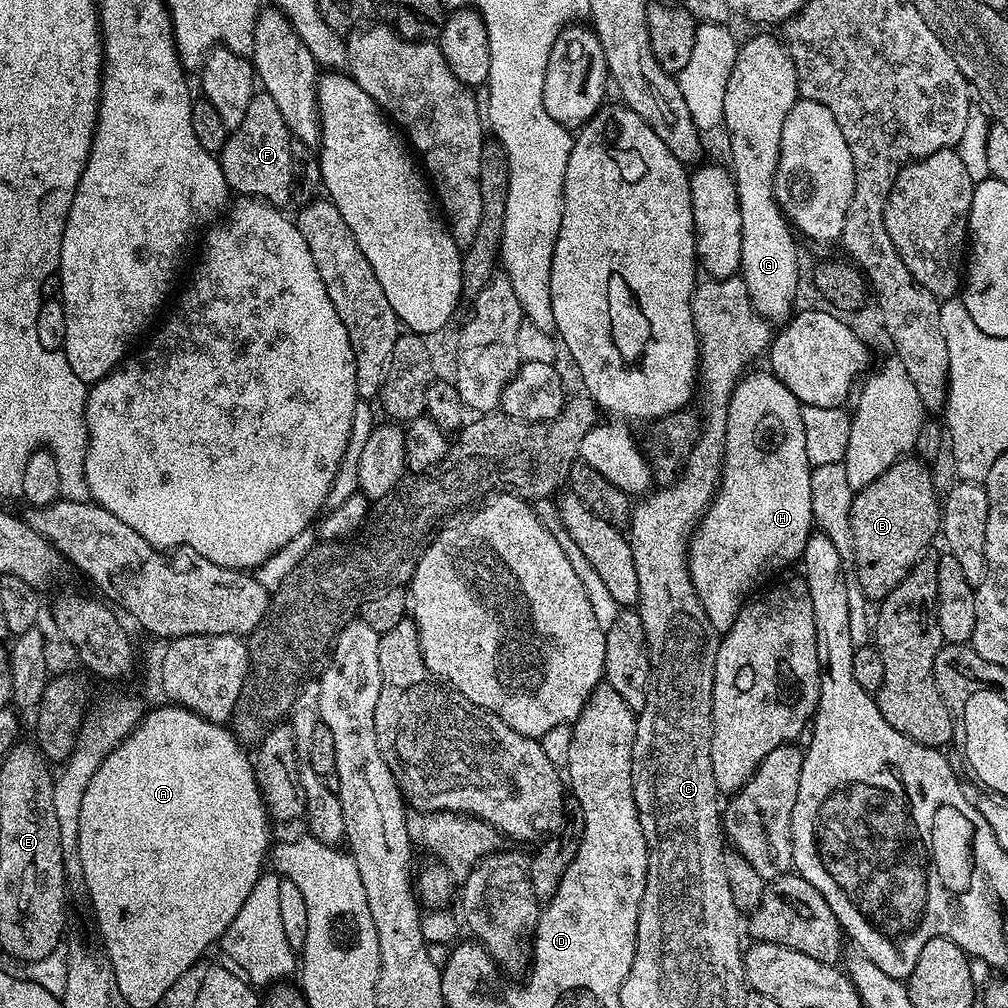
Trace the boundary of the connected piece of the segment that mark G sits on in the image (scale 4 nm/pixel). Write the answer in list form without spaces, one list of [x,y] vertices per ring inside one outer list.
[[[752,36],[736,49],[734,70],[730,70],[730,82],[726,82],[723,131],[728,131],[728,152],[732,155],[730,171],[738,190],[738,210],[742,210],[742,262],[740,272],[746,282],[746,290],[754,302],[754,310],[769,322],[784,322],[793,315],[792,303],[800,288],[800,252],[796,249],[797,237],[776,201],[776,167],[782,142],[782,122],[796,104],[796,71],[787,48],[772,36]]]

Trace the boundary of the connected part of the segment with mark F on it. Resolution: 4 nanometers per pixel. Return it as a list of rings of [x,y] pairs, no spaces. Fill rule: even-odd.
[[[263,90],[250,98],[250,107],[242,126],[231,129],[224,149],[218,154],[222,174],[233,193],[255,201],[264,200],[277,206],[287,205],[292,198],[292,133],[289,132],[282,113]]]

